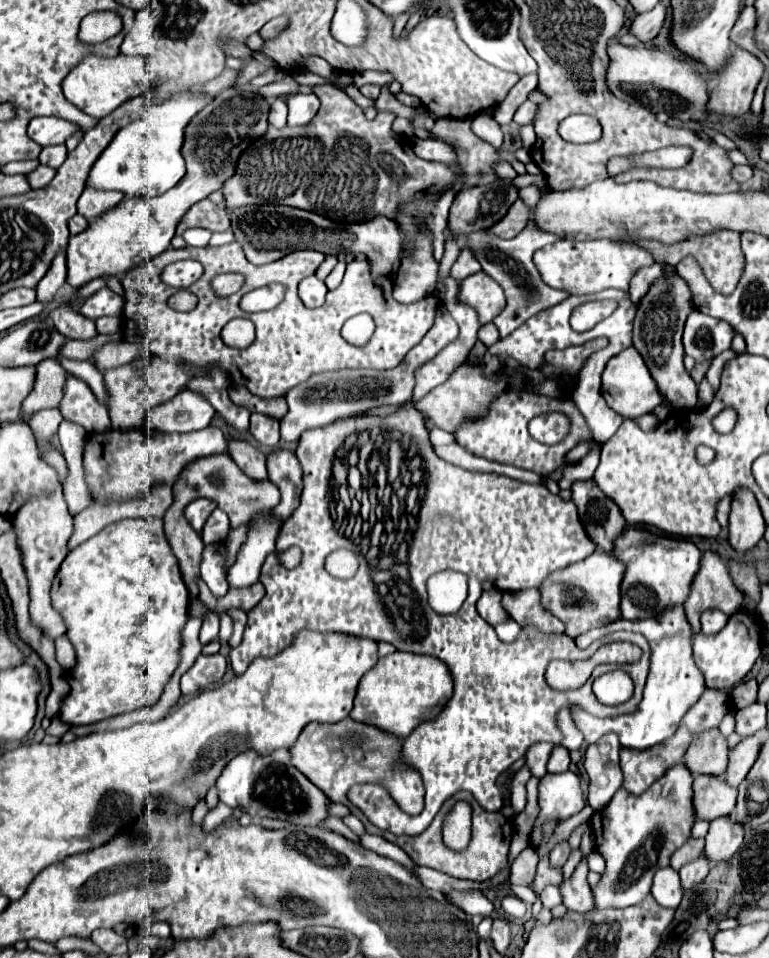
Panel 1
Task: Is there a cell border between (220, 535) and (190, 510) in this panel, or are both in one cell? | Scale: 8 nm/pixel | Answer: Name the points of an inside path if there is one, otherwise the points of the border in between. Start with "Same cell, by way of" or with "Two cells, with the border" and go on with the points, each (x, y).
Two cells, with the border (200, 533), (202, 532), (205, 522), (207, 522), (207, 520), (209, 519), (211, 512), (213, 512), (213, 510), (215, 510), (216, 507), (218, 507)

